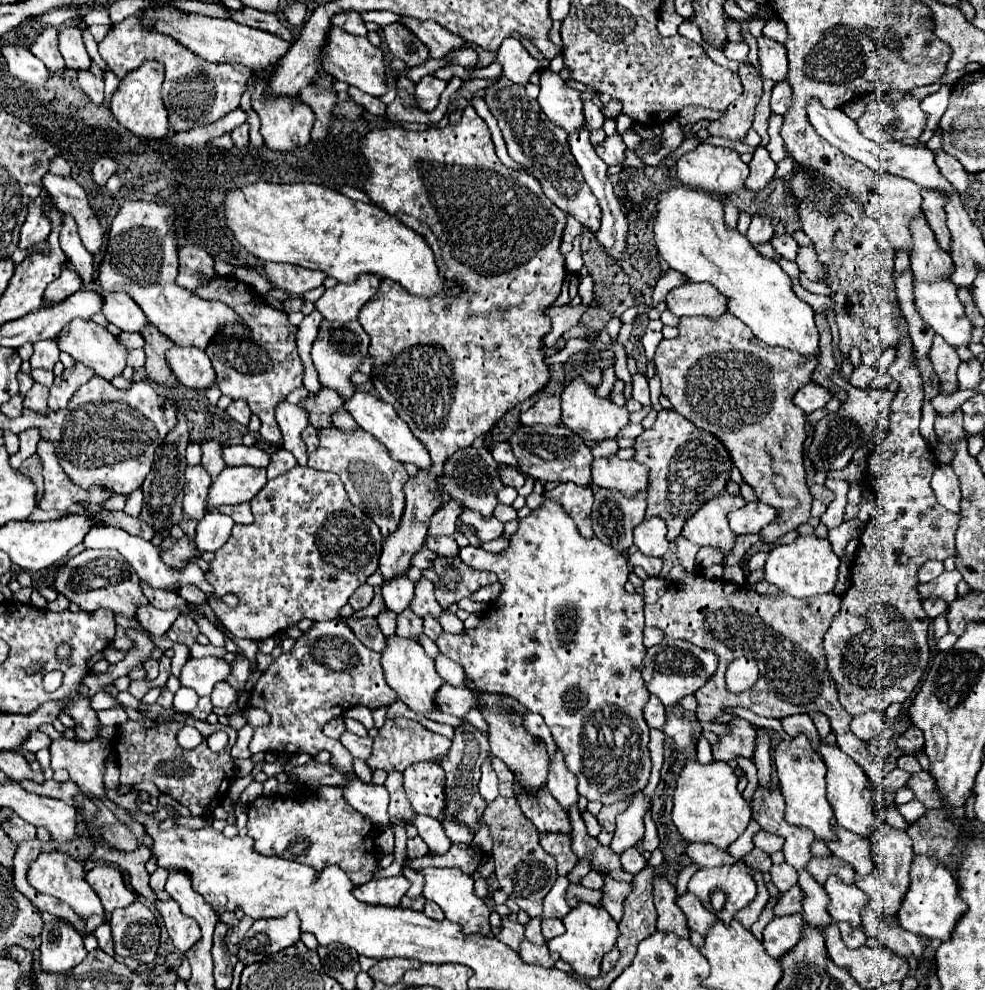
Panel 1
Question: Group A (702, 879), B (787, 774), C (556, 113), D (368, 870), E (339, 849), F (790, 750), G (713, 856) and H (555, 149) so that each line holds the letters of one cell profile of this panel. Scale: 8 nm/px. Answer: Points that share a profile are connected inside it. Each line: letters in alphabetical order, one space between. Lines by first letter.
A
B F
C
D E
G
H

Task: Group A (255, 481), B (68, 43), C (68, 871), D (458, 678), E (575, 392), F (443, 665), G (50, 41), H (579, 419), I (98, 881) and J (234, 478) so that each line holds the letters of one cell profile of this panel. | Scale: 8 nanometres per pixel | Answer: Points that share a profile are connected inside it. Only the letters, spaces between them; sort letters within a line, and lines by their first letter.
A J
B
C
D F
E H
G
I

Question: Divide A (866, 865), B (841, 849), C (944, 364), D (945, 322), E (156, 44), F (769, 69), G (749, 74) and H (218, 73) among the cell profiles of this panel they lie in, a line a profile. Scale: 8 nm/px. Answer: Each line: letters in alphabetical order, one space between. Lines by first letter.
A B
C
D
E H
F
G

